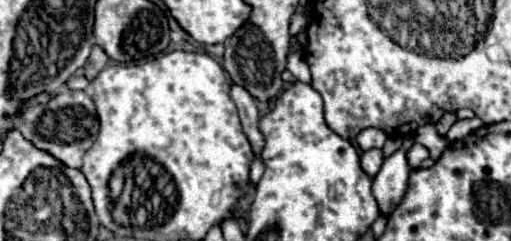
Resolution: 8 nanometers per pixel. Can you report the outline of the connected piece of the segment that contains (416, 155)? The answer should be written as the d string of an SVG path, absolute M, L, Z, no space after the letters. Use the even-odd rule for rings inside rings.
M414 143L414 145L408 149L408 165L410 165L412 169L418 169L424 159L428 159L428 149L424 149L424 145L420 145L420 143Z

